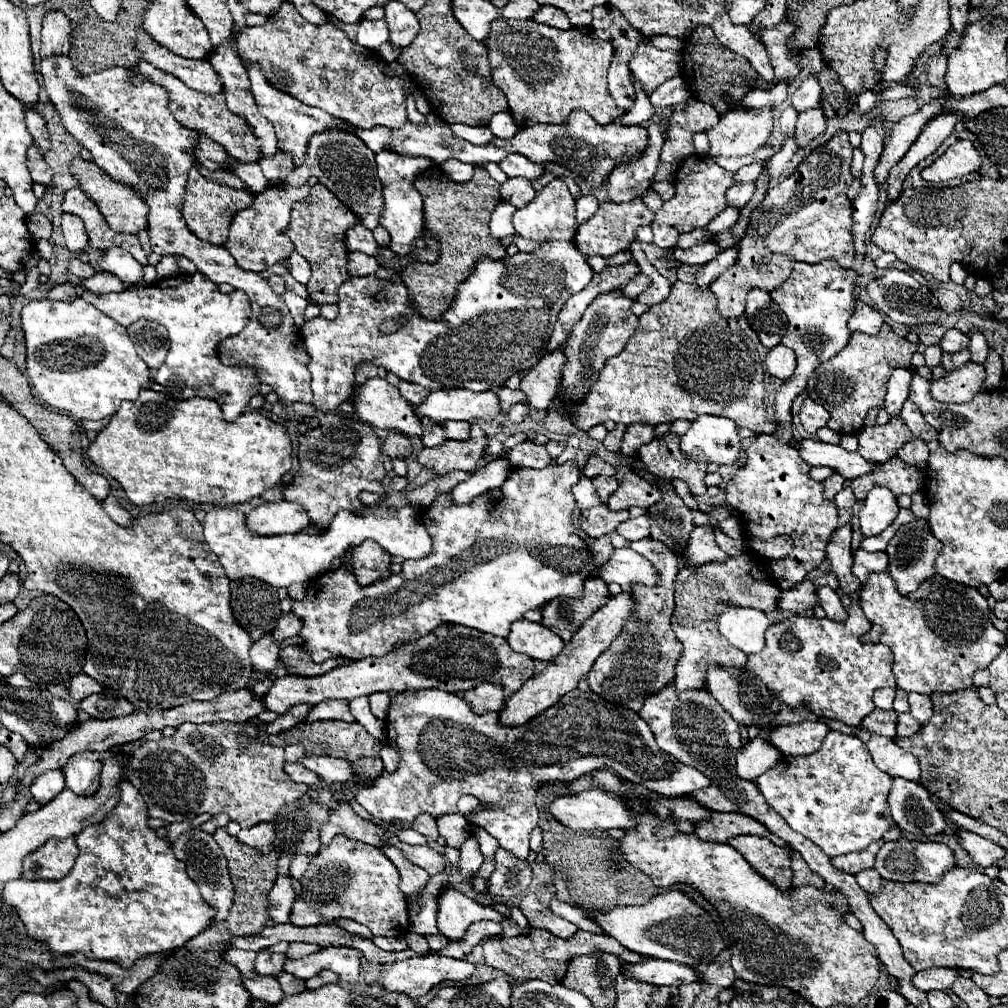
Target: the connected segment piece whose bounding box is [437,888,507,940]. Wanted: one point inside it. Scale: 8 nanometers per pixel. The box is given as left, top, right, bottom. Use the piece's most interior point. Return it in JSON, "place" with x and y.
{"place":[457,912]}

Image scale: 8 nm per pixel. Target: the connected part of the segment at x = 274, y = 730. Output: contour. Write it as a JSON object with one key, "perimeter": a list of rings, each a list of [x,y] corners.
{"perimeter":[[[297,704],[295,708],[287,710],[283,716],[279,716],[277,720],[273,720],[265,726],[265,734],[279,734],[279,732],[285,732],[285,730],[291,730],[295,724],[303,722],[303,712],[307,712],[307,708],[311,708],[311,706]]]}

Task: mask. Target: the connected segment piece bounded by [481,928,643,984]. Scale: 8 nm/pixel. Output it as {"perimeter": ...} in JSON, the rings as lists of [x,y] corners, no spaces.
{"perimeter":[[[531,928],[527,934],[523,936],[515,936],[515,938],[485,938],[481,940],[483,946],[483,954],[485,954],[485,962],[489,966],[493,966],[495,970],[505,972],[507,976],[511,976],[517,982],[527,982],[527,980],[545,980],[549,984],[559,984],[567,972],[567,964],[573,958],[588,955],[594,951],[607,952],[617,956],[621,962],[627,964],[637,964],[643,958],[631,950],[627,950],[625,946],[621,946],[615,938],[607,935],[589,934],[583,930],[578,930],[567,940],[561,940],[559,936],[541,930],[541,928]]]}

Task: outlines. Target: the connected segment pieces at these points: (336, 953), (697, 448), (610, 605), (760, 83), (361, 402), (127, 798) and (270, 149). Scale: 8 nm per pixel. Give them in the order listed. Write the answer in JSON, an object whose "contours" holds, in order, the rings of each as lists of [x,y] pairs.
{"contours":[[[[321,948],[321,952],[299,958],[297,962],[285,962],[285,972],[309,980],[319,970],[333,970],[341,982],[355,984],[359,976],[361,952],[357,948]]],[[[701,416],[693,420],[689,430],[679,438],[679,448],[687,458],[695,462],[715,462],[719,466],[729,466],[739,460],[743,442],[737,434],[737,426],[733,420],[723,416]]],[[[629,592],[611,596],[609,602],[603,608],[599,608],[589,620],[585,620],[585,624],[577,630],[577,634],[571,638],[571,642],[565,644],[563,652],[555,660],[551,660],[547,664],[547,668],[543,668],[541,672],[535,672],[535,676],[531,676],[505,702],[503,710],[499,712],[499,724],[501,726],[511,726],[511,728],[527,724],[531,718],[535,718],[541,712],[545,712],[547,708],[555,706],[563,694],[575,690],[577,682],[587,676],[587,672],[591,670],[591,664],[597,660],[597,656],[609,648],[611,640],[615,640],[615,636],[619,634],[621,624],[627,620],[627,616],[631,616],[631,608],[635,608],[635,602],[631,600]]],[[[781,20],[777,26],[773,28],[755,28],[753,24],[749,26],[751,34],[757,36],[761,40],[761,44],[765,46],[765,52],[771,60],[773,66],[773,82],[767,82],[763,76],[757,76],[749,86],[751,88],[761,88],[761,90],[769,90],[779,82],[789,82],[793,84],[801,72],[801,50],[795,48],[787,48],[789,38],[795,34],[797,26],[789,20]]],[[[371,378],[353,396],[355,412],[365,422],[379,430],[395,430],[411,438],[423,436],[423,426],[413,406],[403,400],[397,388],[383,378]]],[[[123,780],[121,800],[111,816],[101,824],[89,826],[75,838],[79,856],[71,872],[61,880],[49,882],[7,882],[3,890],[3,902],[17,908],[27,934],[39,942],[47,942],[53,956],[83,952],[87,958],[115,960],[123,968],[129,968],[137,958],[183,948],[185,942],[189,942],[211,924],[217,910],[203,900],[199,886],[187,876],[185,864],[175,858],[171,842],[161,840],[155,830],[149,828],[147,820],[149,814],[143,796],[131,782]]],[[[229,42],[229,44],[221,44],[221,46],[215,46],[213,52],[211,52],[211,64],[213,68],[217,70],[217,74],[221,76],[221,82],[223,82],[223,96],[227,100],[227,106],[231,112],[243,116],[251,128],[255,130],[255,136],[259,136],[261,140],[261,154],[263,156],[273,156],[279,148],[277,148],[277,138],[275,138],[275,132],[271,128],[271,122],[259,112],[257,104],[255,104],[255,98],[253,98],[253,92],[251,92],[251,86],[249,86],[249,74],[241,62],[241,58],[237,56],[235,52],[235,46]]]]}

